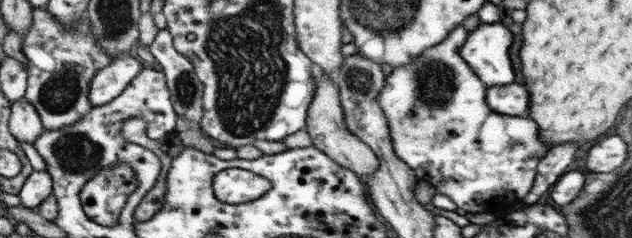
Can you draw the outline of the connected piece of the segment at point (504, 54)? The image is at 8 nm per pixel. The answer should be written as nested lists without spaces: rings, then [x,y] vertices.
[[[481,22],[476,30],[468,32],[460,54],[487,87],[512,84],[516,78],[508,51],[512,41],[512,32],[501,22]]]

